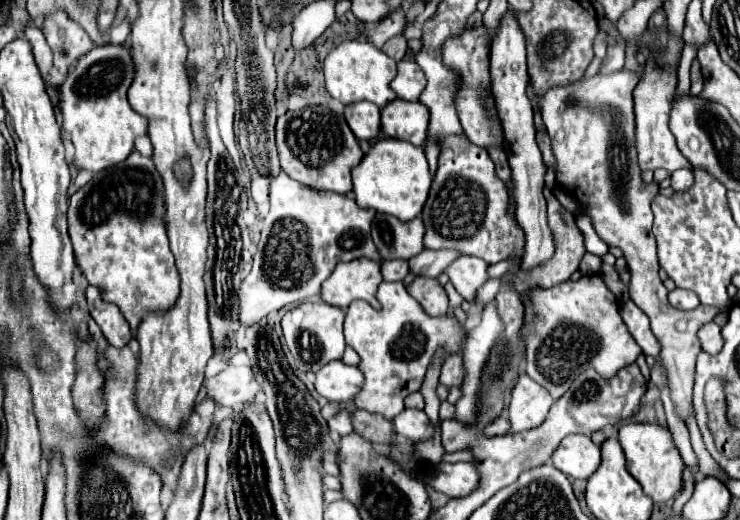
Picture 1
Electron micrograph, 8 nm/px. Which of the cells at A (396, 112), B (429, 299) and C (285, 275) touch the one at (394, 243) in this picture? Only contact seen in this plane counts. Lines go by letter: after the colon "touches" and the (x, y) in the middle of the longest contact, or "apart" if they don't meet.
A: apart
B: apart
C: touches (372, 238)

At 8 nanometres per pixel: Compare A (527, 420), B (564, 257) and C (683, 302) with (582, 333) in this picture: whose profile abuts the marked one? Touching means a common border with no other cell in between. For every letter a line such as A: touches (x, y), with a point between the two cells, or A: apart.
A: touches (539, 384)
B: touches (557, 284)
C: apart

